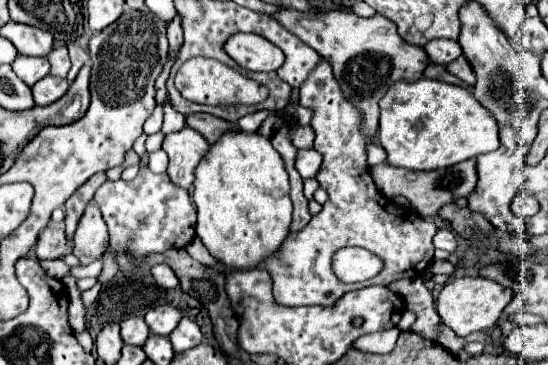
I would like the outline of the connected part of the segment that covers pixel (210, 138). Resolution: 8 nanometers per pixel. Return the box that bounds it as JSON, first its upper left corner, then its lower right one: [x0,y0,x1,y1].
[187,113,235,143]

